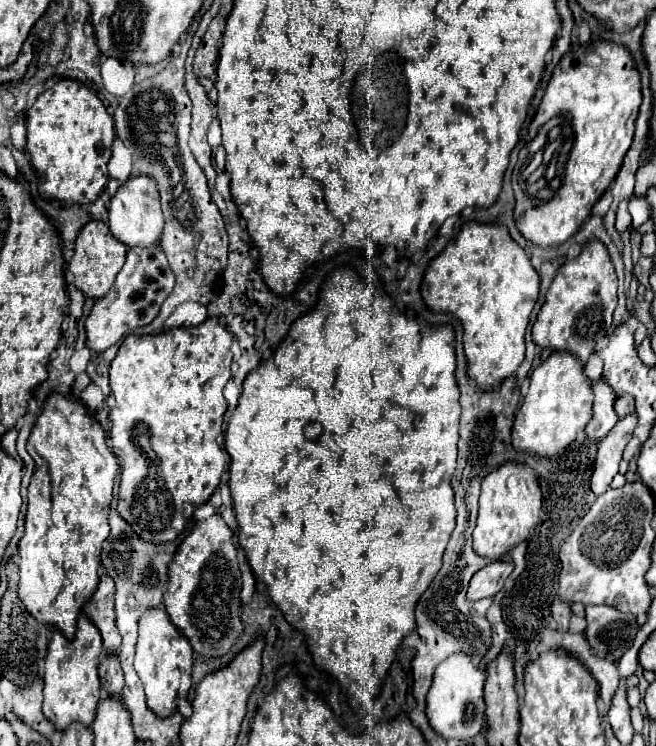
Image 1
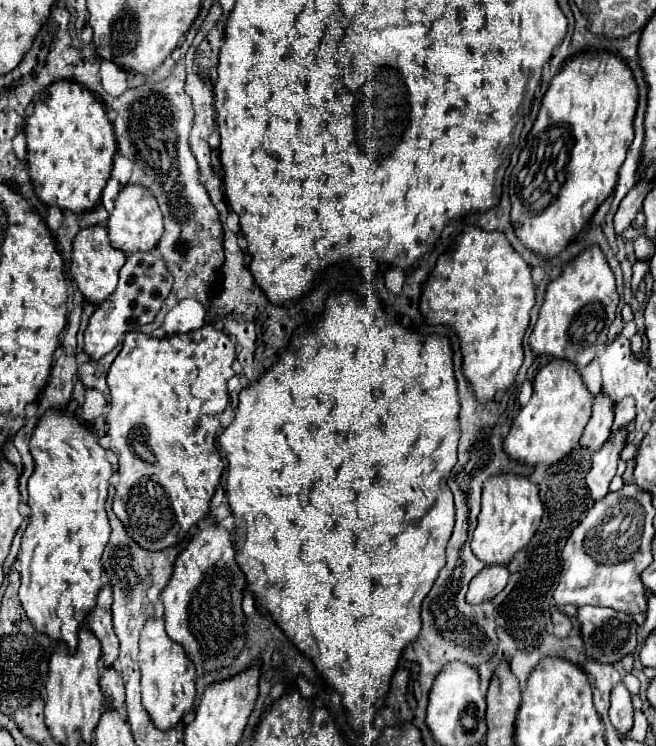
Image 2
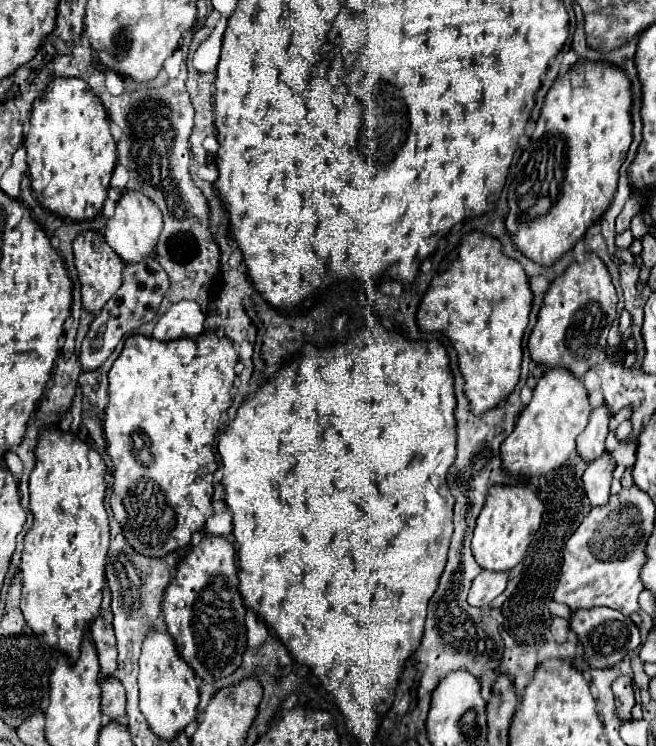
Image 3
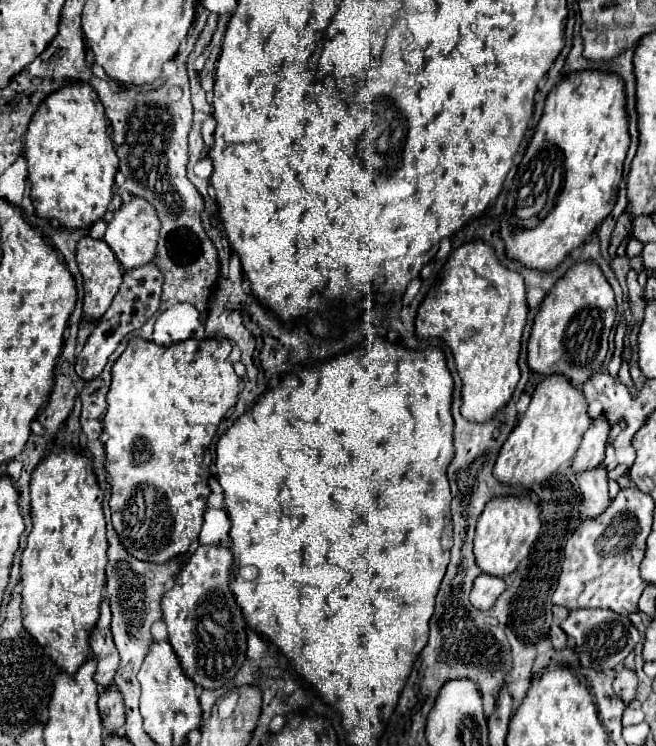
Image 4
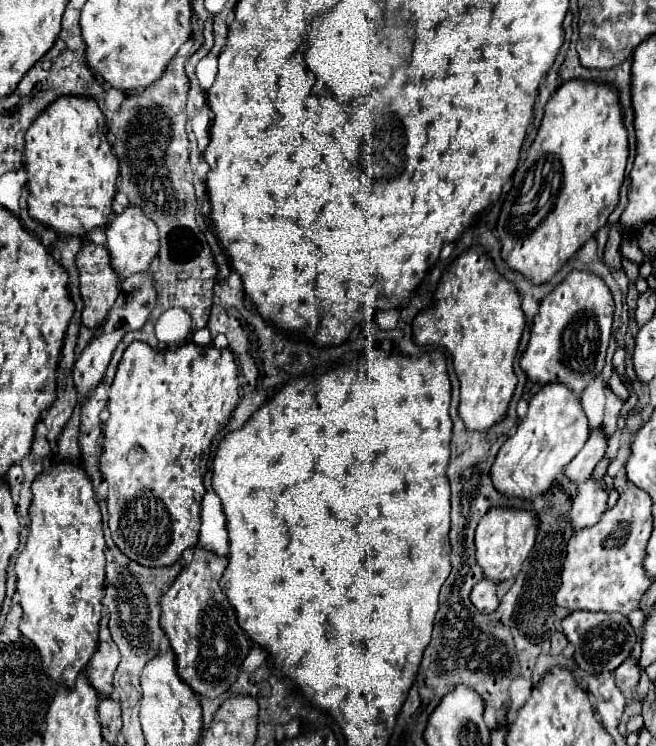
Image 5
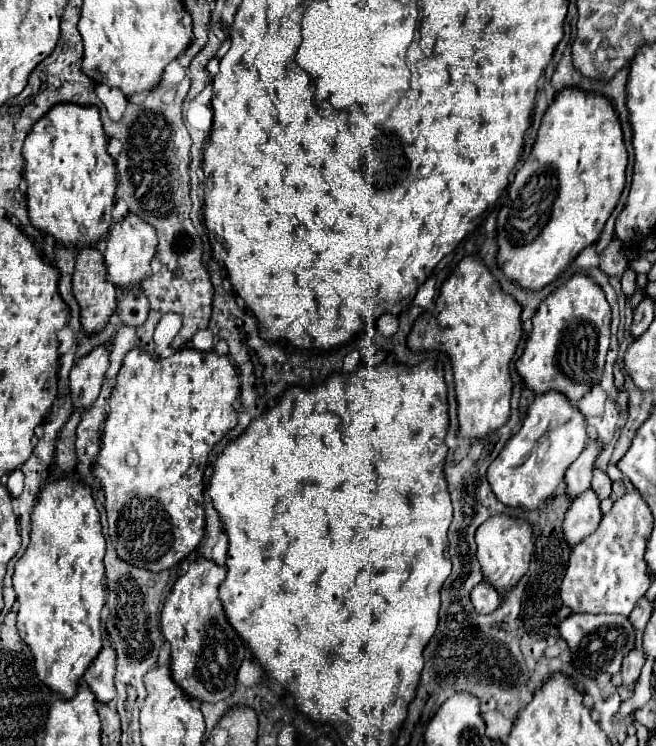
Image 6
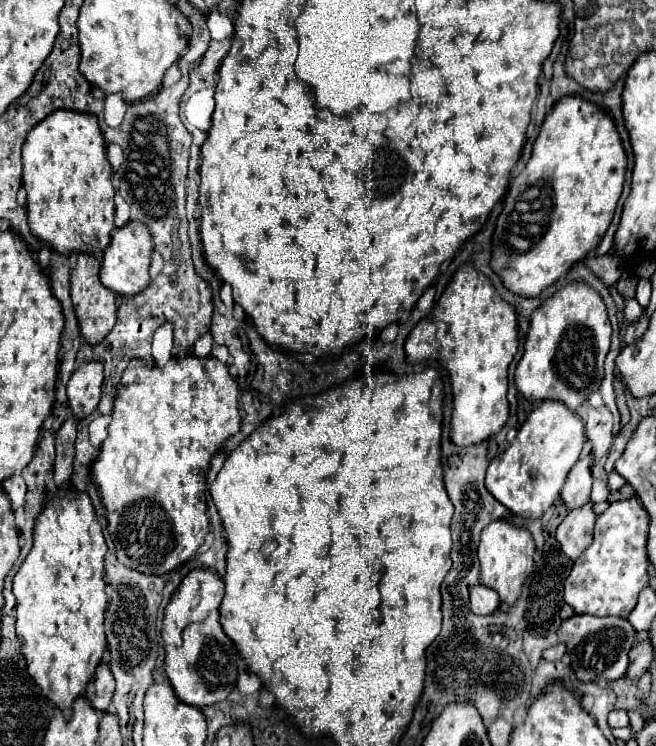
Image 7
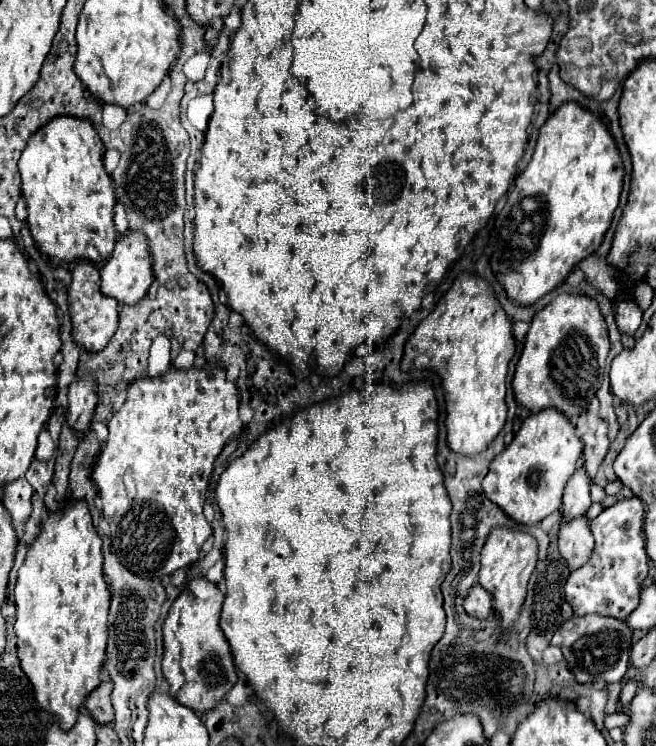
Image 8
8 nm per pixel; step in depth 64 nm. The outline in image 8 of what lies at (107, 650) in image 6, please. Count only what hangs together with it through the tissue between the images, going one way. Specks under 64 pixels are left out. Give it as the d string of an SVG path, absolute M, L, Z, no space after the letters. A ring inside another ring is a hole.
M102 680L98 688L94 688L88 698L86 698L86 708L94 716L96 722L112 722L114 720L114 710L110 704L110 694L112 694L112 680Z

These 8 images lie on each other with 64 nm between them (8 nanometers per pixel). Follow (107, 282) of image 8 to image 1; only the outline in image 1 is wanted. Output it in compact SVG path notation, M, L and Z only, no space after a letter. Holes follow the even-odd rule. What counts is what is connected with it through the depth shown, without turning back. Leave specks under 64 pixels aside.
M146 174L132 176L118 188L118 192L110 200L108 226L110 226L112 234L128 246L150 246L150 244L158 242L162 228L164 228L164 216L162 216L162 208L160 208L158 186L150 176L146 176Z

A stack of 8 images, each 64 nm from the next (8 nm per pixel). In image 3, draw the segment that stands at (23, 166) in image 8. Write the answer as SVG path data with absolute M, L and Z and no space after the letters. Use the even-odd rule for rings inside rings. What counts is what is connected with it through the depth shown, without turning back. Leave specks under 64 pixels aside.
M58 78L48 84L40 104L34 104L28 132L24 136L24 146L28 150L28 174L32 180L32 190L38 202L56 212L60 218L68 220L90 220L102 212L106 190L110 186L112 170L116 166L116 142L110 134L108 114L100 98L78 78Z

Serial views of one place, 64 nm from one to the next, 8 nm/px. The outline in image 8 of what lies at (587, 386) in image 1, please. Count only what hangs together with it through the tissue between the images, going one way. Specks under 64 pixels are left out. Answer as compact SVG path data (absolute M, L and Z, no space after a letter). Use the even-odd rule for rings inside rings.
M544 408L528 416L510 446L490 464L482 482L486 496L520 524L536 524L558 510L564 486L574 474L574 468L578 468L584 450L584 442L576 430L576 424L554 408Z

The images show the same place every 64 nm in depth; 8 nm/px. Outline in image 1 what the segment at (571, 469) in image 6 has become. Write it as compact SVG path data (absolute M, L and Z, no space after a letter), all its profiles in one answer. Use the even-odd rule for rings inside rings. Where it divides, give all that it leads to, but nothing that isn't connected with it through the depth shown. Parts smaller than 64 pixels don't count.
M600 376L594 382L594 416L586 426L586 434L592 440L602 440L612 426L618 422L618 416L614 412L614 402L616 402L616 392L608 384L604 376Z

